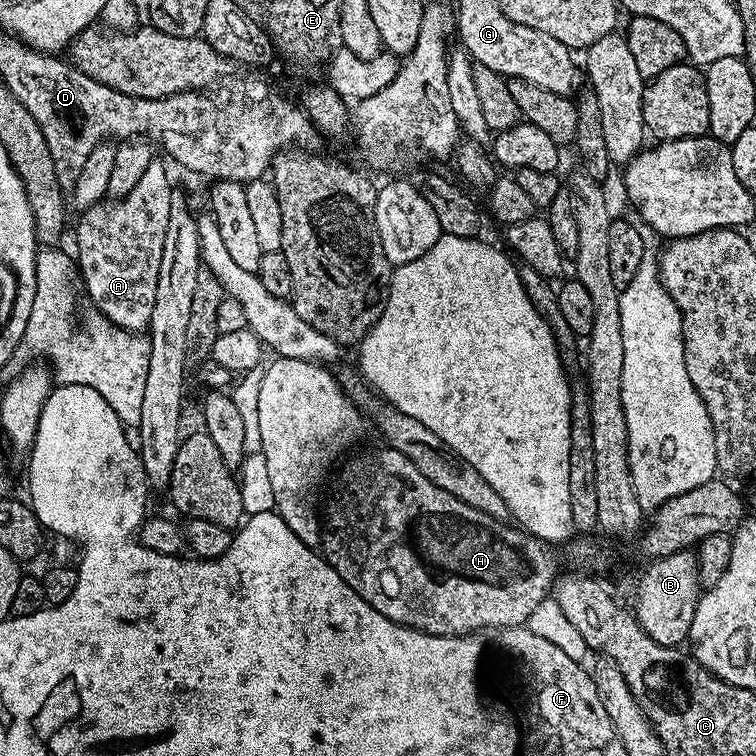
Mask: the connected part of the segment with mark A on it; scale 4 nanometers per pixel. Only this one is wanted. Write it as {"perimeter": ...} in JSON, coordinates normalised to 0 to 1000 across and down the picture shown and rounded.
{"perimeter":[[[204,209],[198,218],[193,220],[193,226],[183,238],[181,245],[172,251],[172,257],[151,269],[130,267],[107,282],[103,288],[106,291],[101,302],[103,328],[101,345],[112,390],[118,392],[123,399],[120,403],[132,417],[171,439],[192,438],[201,421],[229,250],[229,242],[225,243],[216,214],[212,209]]]}

